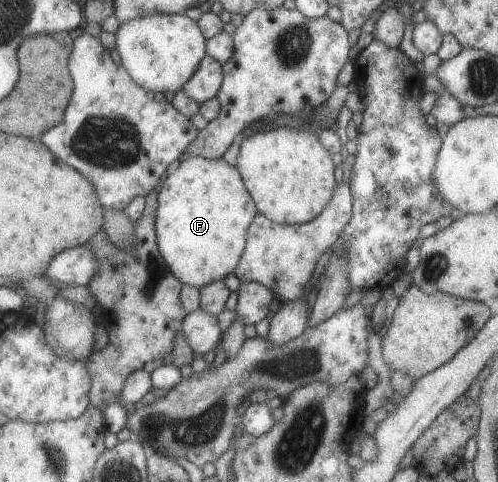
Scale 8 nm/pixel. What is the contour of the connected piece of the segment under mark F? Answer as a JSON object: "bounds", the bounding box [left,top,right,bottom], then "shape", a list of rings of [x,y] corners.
{"bounds":[154,157,257,289],"shape":[[[189,157],[164,176],[157,188],[154,229],[156,244],[165,267],[182,283],[198,289],[224,280],[234,272],[245,247],[246,229],[257,211],[238,171],[221,158]]]}

